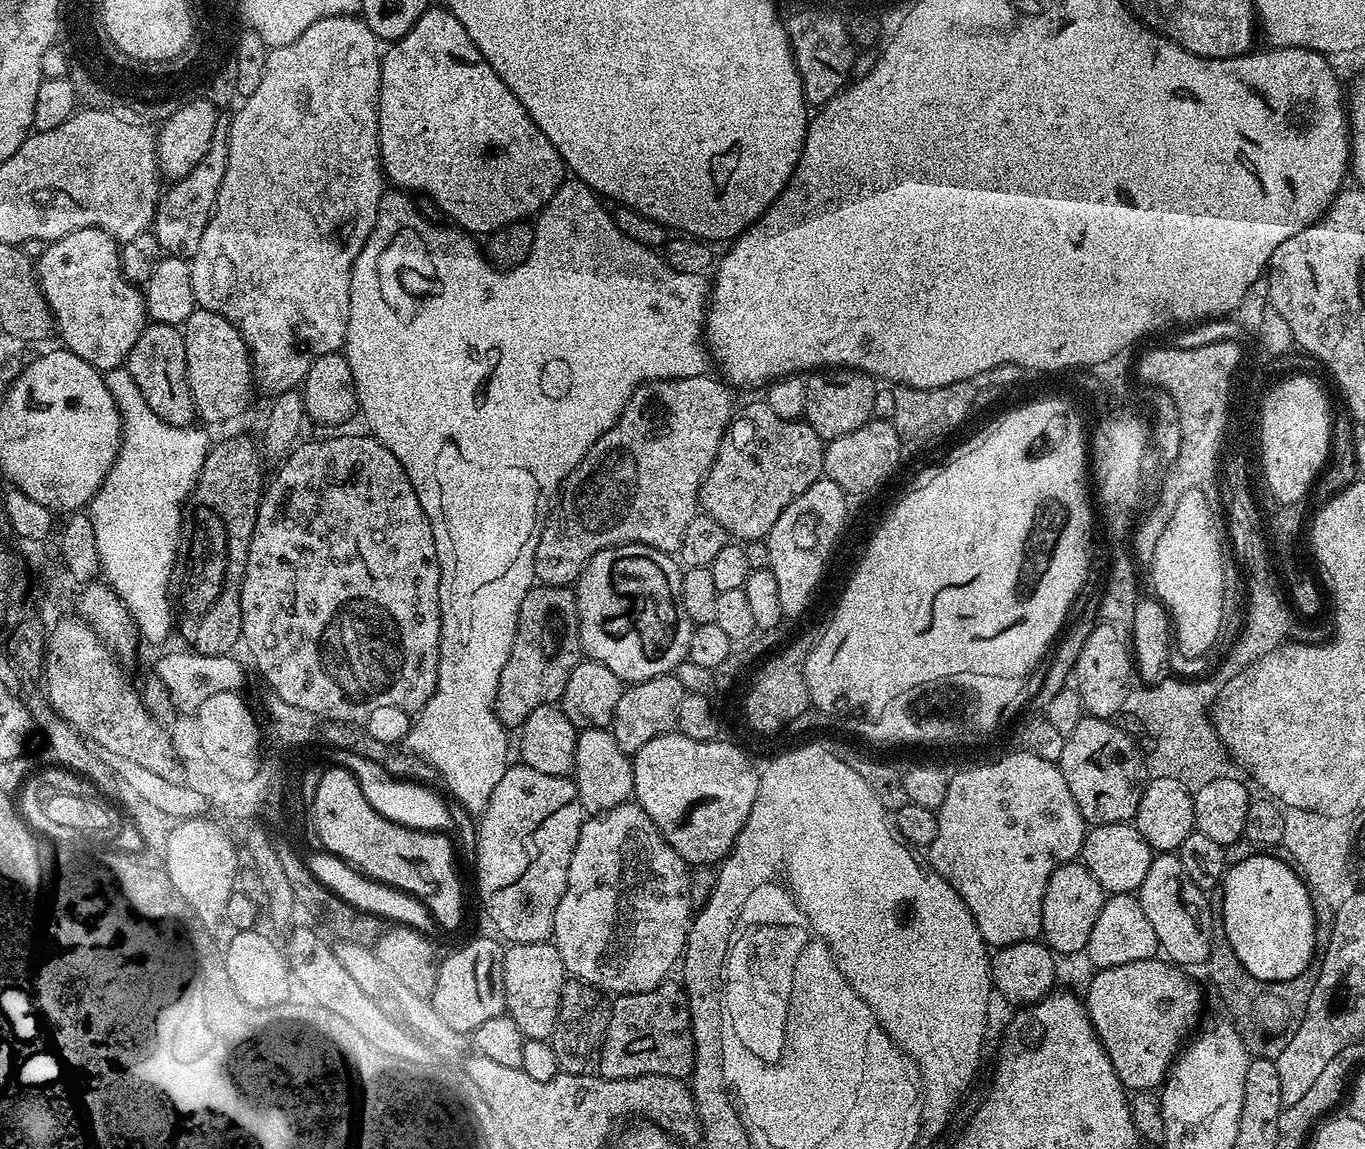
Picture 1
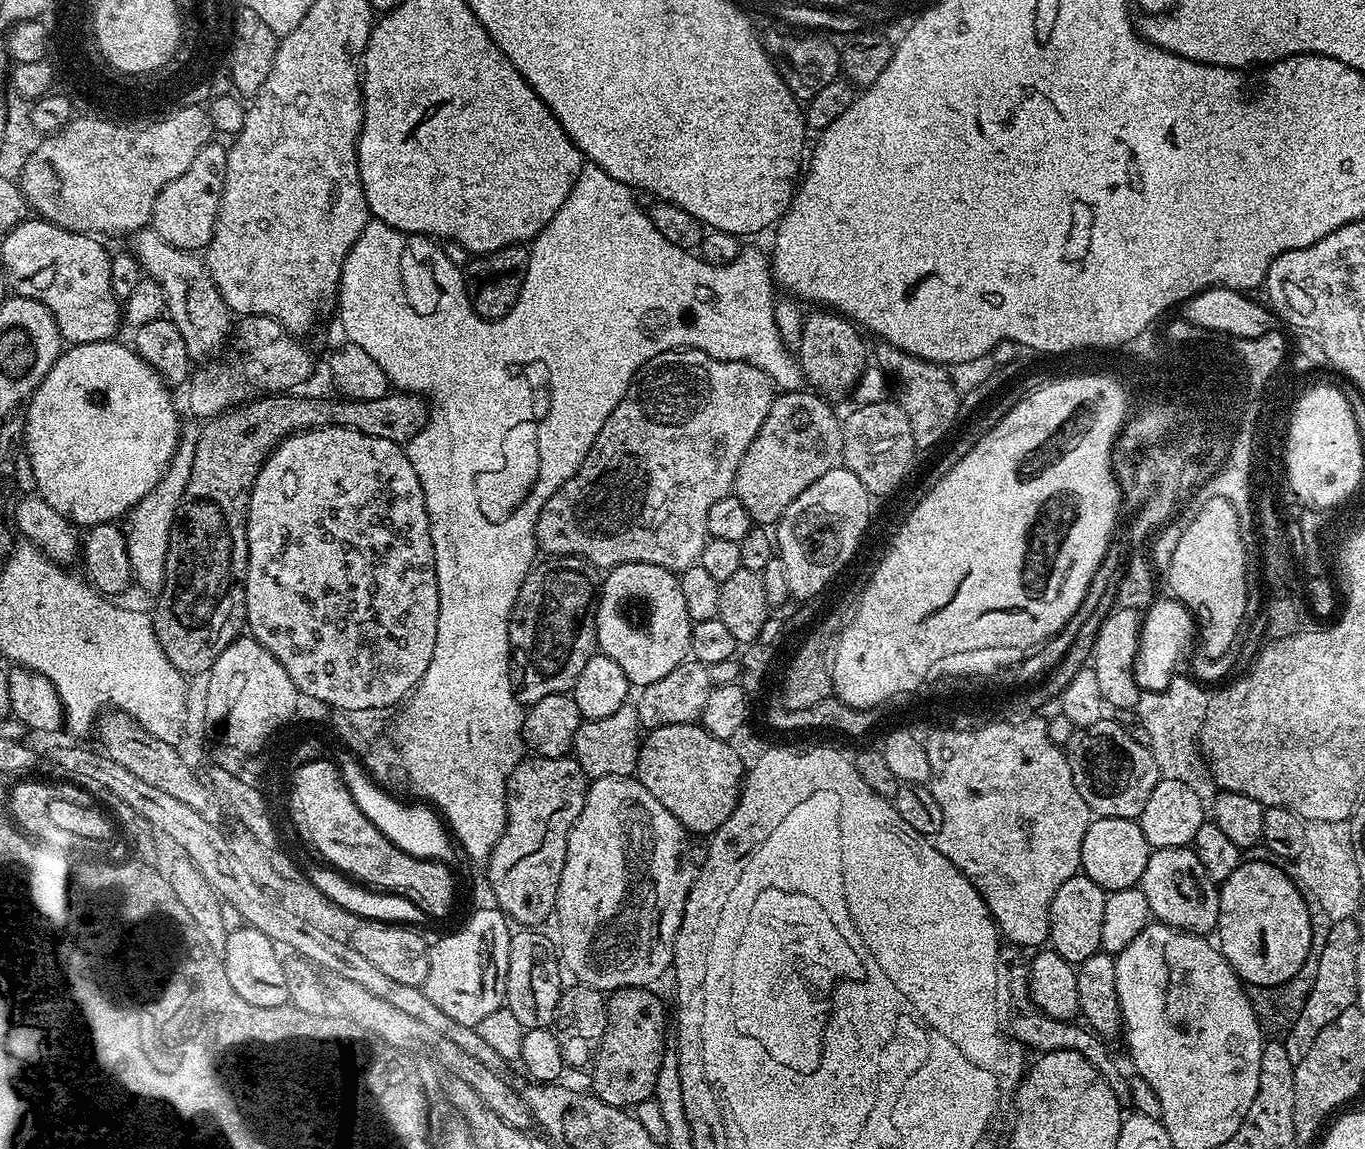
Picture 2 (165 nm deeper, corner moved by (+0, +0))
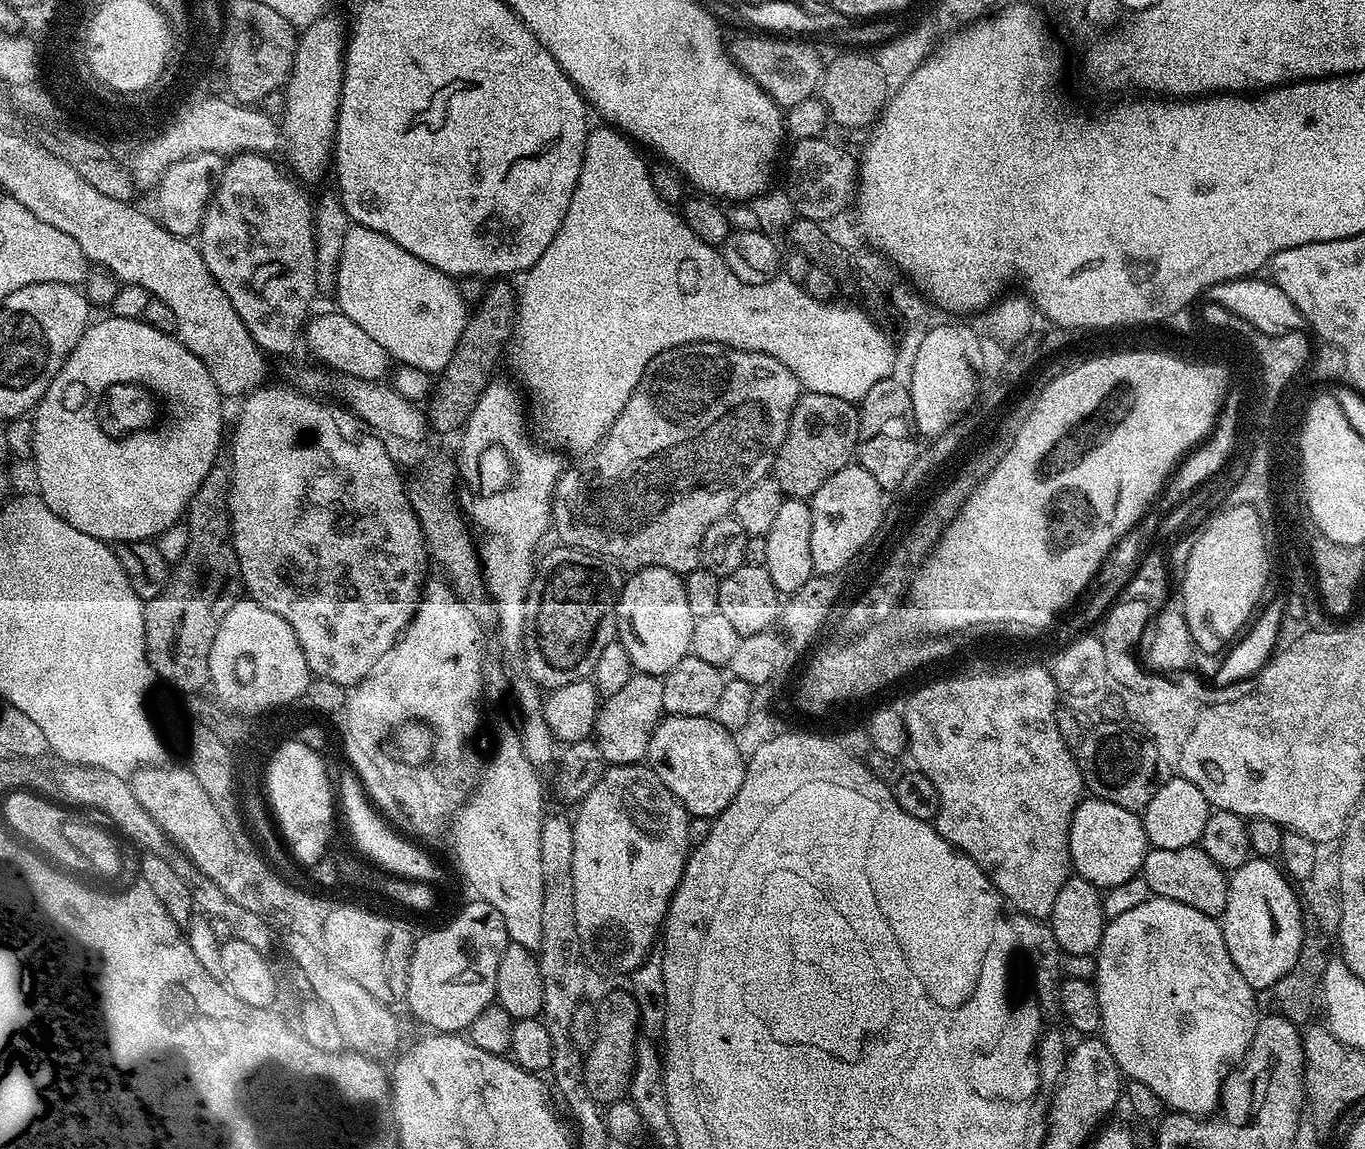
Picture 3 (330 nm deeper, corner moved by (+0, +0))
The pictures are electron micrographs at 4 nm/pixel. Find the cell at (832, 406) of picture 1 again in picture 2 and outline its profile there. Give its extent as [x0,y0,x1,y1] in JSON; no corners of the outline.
[798,311,870,394]

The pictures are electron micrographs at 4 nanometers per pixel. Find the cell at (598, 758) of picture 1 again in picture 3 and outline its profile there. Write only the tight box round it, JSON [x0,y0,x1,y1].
[594,672,664,765]

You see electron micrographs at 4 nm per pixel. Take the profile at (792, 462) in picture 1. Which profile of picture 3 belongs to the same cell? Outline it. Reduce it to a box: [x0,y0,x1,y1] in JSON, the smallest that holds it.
[774,392,860,498]

